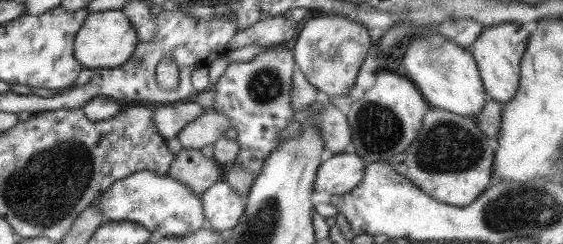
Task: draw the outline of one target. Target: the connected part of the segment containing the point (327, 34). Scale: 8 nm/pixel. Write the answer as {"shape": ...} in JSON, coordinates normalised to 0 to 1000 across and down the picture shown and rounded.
{"shape":[[[567,66],[542,90],[524,189],[520,189],[526,275],[542,307],[542,320],[586,410],[599,393],[620,393],[641,258],[648,246],[659,164],[652,115],[632,82],[620,82],[609,66]]]}

